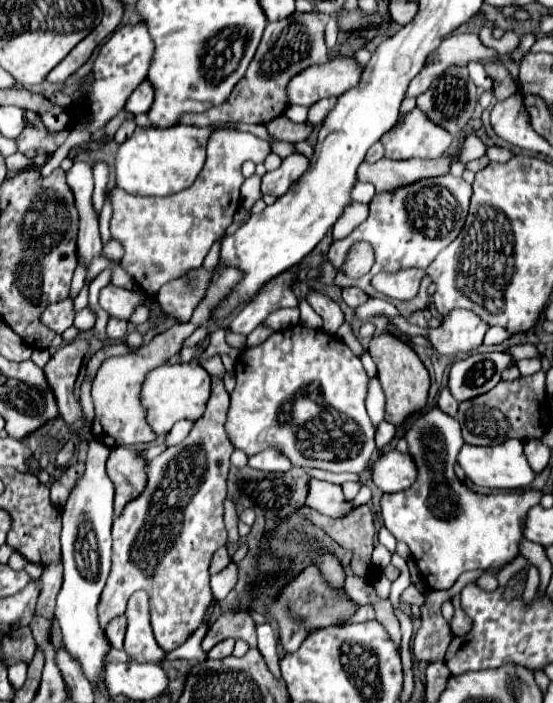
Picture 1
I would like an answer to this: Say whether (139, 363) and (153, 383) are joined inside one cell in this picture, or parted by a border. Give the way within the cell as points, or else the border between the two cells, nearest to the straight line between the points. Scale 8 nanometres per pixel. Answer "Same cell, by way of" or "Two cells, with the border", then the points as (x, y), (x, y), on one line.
Two cells, with the border (159, 439), (157, 434), (152, 432), (152, 429), (148, 426), (146, 411), (140, 402), (140, 392), (148, 372), (167, 363)

